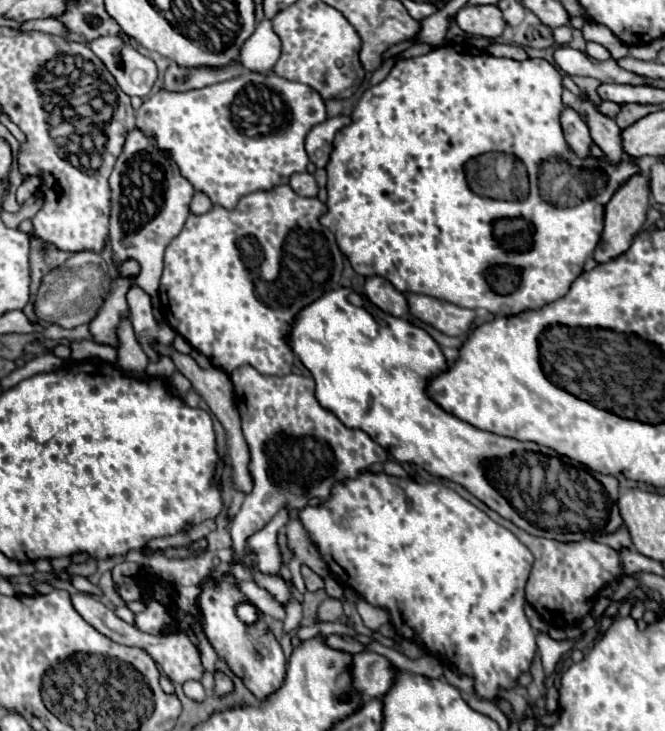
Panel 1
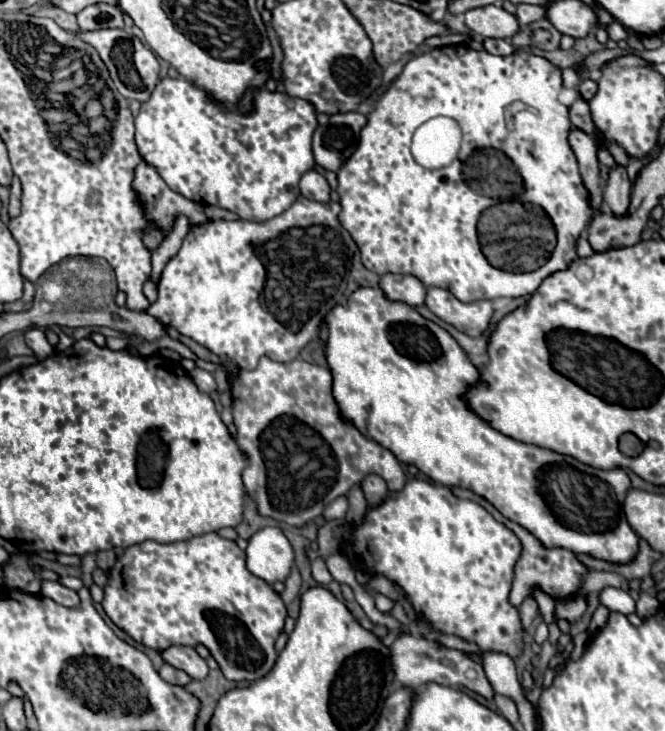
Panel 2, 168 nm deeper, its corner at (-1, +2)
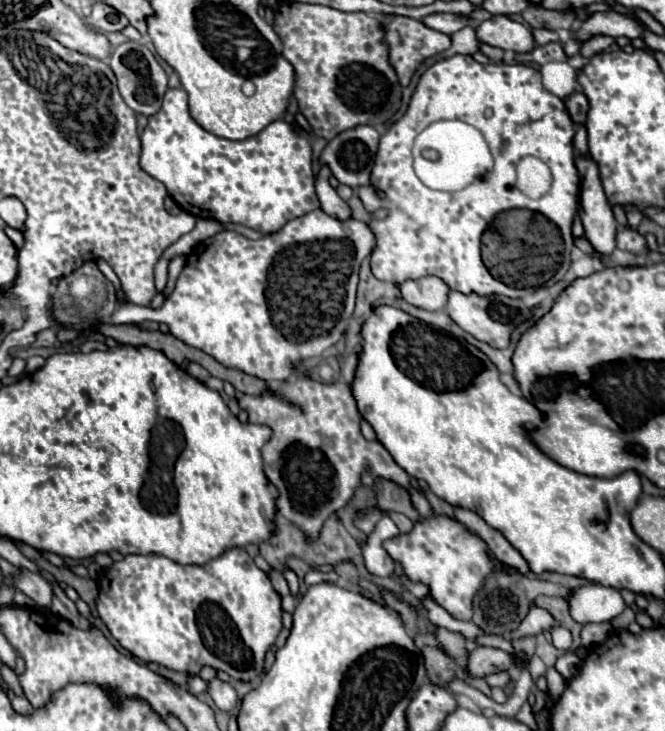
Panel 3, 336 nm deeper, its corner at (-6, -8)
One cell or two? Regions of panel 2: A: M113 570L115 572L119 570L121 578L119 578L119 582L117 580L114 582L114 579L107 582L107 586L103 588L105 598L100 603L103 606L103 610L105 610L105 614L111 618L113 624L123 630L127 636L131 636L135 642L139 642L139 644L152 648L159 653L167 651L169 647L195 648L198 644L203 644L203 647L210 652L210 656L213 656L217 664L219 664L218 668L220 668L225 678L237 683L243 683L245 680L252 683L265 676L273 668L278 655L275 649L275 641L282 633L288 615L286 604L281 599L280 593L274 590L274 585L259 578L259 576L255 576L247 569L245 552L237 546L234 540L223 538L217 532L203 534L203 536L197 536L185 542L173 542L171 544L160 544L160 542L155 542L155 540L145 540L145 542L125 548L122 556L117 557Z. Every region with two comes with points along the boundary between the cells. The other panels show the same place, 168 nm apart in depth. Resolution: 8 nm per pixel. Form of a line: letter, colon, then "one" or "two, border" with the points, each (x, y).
A: one

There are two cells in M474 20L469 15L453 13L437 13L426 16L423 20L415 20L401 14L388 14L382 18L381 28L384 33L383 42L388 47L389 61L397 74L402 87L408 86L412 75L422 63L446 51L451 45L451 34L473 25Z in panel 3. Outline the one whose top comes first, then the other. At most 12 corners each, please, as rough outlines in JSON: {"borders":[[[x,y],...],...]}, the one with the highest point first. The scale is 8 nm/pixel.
{"borders":[[[437,13],[422,22],[451,35],[473,25],[469,15]],[[401,14],[382,18],[383,42],[402,87],[451,35]]]}

